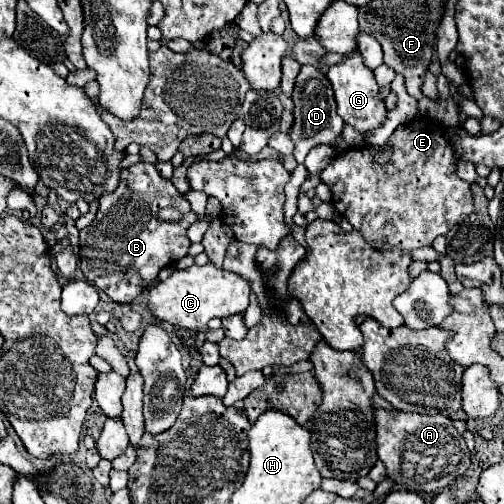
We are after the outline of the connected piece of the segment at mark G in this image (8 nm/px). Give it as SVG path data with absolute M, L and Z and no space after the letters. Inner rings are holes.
M357 51L345 55L341 59L341 63L329 67L327 69L327 79L331 81L333 91L335 91L337 113L343 117L345 123L355 127L359 133L369 133L369 131L377 129L385 121L387 109L385 109L385 103L383 103L383 99L379 95L379 87L375 83L373 71L363 63L363 57Z

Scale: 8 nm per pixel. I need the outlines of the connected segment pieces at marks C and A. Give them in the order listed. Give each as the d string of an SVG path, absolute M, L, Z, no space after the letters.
M211 263L203 267L189 267L189 269L175 269L169 279L155 283L149 287L149 299L147 307L151 315L159 323L171 323L179 329L195 329L195 331L207 331L207 323L213 317L231 317L237 313L243 313L249 305L249 283L237 275L229 273L225 269L217 269Z
M375 407L375 427L377 427L377 457L385 463L387 477L409 491L439 491L459 479L467 467L471 465L471 453L465 445L463 435L453 427L453 421L443 415L421 415L421 413L405 413L397 409L381 409Z

